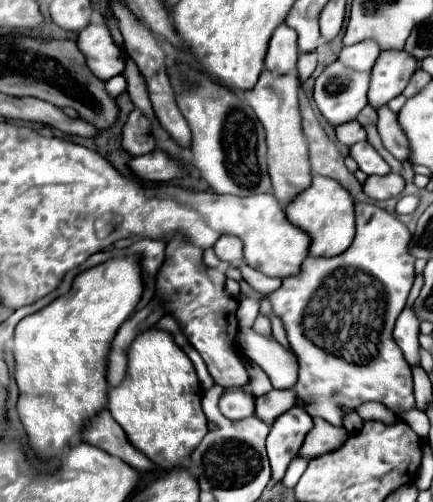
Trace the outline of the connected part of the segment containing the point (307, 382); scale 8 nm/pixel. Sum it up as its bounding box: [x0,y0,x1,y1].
[269,203,415,425]

